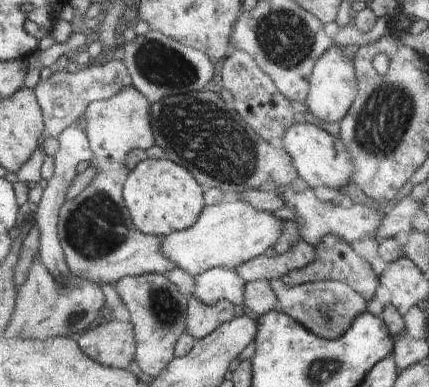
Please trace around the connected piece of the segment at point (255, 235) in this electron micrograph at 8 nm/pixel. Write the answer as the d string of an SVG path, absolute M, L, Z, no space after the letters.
M227 198L221 203L206 206L193 226L163 238L163 252L172 266L181 268L194 278L213 267L234 269L244 262L269 253L281 238L285 222L267 211L258 211L248 202Z

